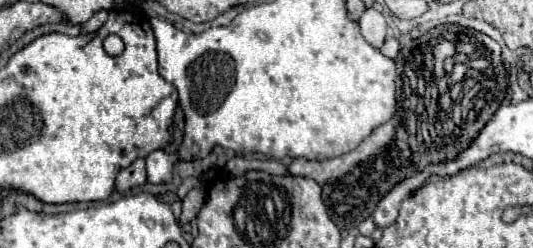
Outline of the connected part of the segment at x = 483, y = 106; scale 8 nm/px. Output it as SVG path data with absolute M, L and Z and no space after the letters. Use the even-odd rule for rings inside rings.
M443 24L411 40L409 44L401 48L399 56L395 58L395 64L397 64L397 80L395 80L397 82L397 112L389 120L391 124L381 124L355 150L343 156L329 158L329 160L295 158L289 164L291 174L307 176L321 184L327 212L339 228L353 228L365 218L369 218L375 206L379 204L379 200L405 178L417 172L423 172L423 168L431 164L445 164L449 160L455 160L459 152L467 150L471 146L471 140L479 136L479 132L483 130L483 124L487 124L487 120L491 120L491 116L497 112L499 104L503 104L507 96L507 88L509 88L507 70L501 62L501 46L489 36L475 32L473 28L463 28L459 24ZM445 40L455 46L455 54L449 60L445 60ZM455 64L465 64L467 74L463 76L463 80L449 86L449 90L445 92L445 72L451 74Z

